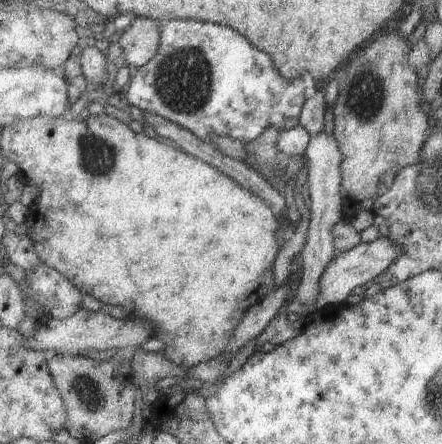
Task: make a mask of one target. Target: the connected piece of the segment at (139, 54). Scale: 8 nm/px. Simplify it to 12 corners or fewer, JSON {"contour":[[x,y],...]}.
{"contour":[[136,16],[113,54],[138,69],[161,47],[154,18]]}

